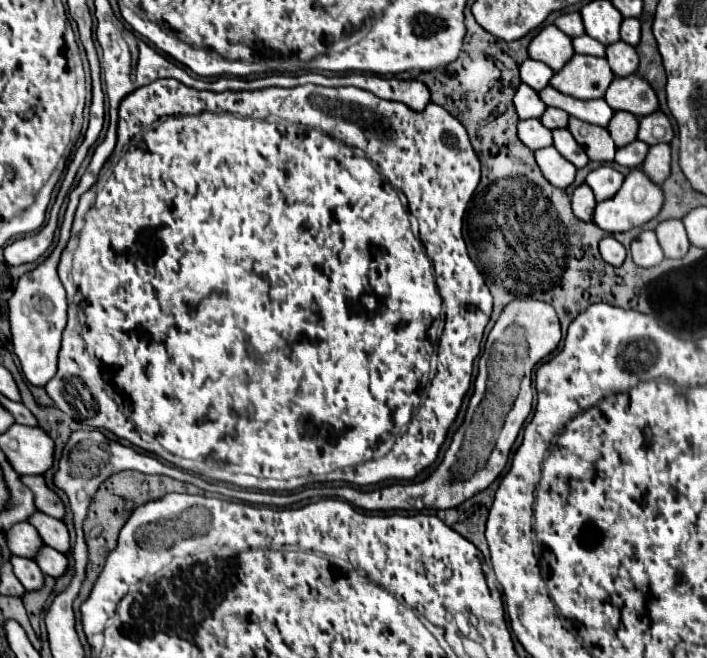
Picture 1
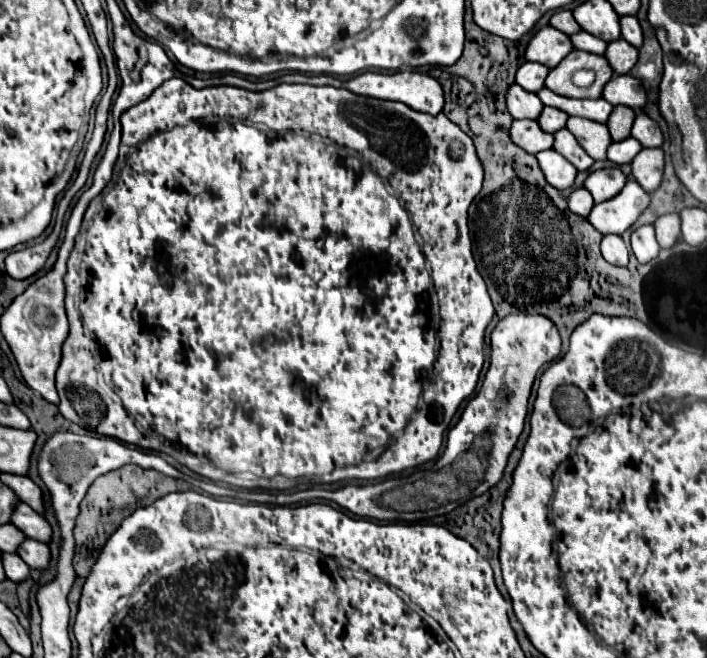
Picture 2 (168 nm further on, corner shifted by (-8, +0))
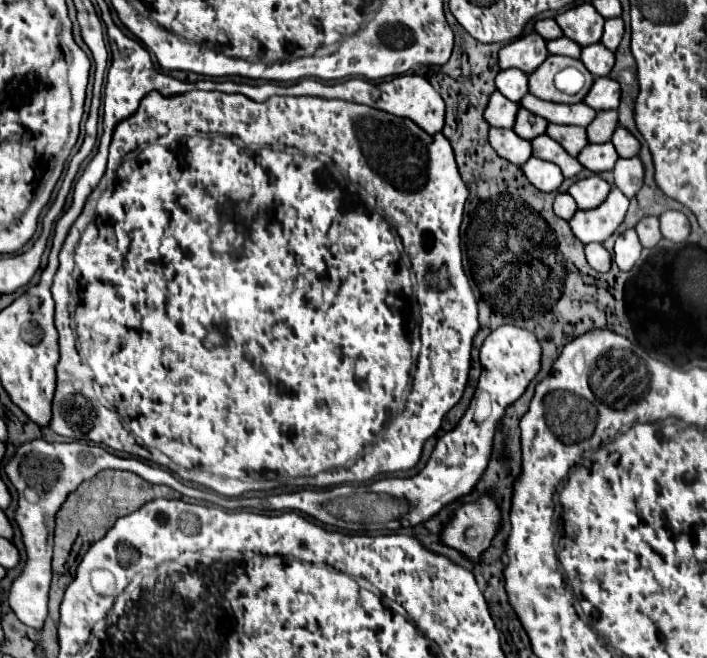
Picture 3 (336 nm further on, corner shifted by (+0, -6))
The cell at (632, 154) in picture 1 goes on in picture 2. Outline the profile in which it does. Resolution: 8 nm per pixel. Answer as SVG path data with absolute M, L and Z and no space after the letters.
M627 137L623 141L617 141L617 143L611 143L609 149L607 149L607 159L615 165L625 165L625 163L631 163L633 157L641 151L643 147L639 145L639 141L635 141L633 137Z

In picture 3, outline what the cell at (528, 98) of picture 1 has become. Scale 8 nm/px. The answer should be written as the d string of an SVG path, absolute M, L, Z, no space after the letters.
M495 91L489 99L489 105L483 113L483 117L487 119L487 123L491 127L503 127L503 129L511 129L515 125L517 119L517 111L519 111L519 103L509 101L507 97L499 95L499 91Z

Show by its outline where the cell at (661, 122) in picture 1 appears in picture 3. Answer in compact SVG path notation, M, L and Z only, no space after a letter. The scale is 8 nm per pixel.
M619 127L613 133L611 141L613 141L619 157L635 157L639 153L639 149L641 149L641 143L637 141L637 137L631 131L627 131L625 127Z

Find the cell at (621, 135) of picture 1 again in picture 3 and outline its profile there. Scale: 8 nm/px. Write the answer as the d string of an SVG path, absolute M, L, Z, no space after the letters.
M617 111L597 113L595 121L591 121L591 125L587 127L589 143L607 143L607 141L611 141L611 135L615 133L617 125L619 125Z

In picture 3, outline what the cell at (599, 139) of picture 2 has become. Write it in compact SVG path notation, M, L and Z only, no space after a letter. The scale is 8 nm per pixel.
M549 123L547 127L547 135L551 139L555 139L557 143L563 145L563 149L577 157L587 145L587 131L583 127L573 127L573 125L555 125L555 123Z

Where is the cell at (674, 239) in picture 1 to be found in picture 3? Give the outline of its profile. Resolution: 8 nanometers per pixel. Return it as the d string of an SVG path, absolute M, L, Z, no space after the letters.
M643 217L637 225L635 231L639 235L639 241L643 247L655 247L661 241L661 229L659 229L659 219L657 217Z

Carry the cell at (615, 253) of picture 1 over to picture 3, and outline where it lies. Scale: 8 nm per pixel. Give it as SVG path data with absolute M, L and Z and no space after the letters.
M589 243L585 247L585 255L587 255L587 261L593 269L603 271L603 273L611 269L611 255L601 243Z

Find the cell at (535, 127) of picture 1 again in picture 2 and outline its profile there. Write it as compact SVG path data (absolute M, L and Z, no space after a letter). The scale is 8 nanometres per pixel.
M515 119L511 123L509 135L517 147L521 147L523 151L527 151L531 155L553 147L553 135L543 133L539 123L531 121L531 119Z

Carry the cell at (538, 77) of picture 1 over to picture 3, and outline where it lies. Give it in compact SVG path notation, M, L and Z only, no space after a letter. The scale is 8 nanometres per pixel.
M505 69L497 75L495 85L507 99L521 101L529 93L527 81L527 73L523 73L521 69Z

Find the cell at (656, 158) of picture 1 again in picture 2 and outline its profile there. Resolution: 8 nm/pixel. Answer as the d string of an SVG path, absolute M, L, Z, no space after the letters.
M641 149L631 161L631 173L635 181L651 193L661 185L663 179L663 151L661 149Z

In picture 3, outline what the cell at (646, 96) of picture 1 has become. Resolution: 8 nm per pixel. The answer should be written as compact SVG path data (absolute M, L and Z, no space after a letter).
M597 77L583 101L597 111L617 109L621 103L621 87L611 77Z

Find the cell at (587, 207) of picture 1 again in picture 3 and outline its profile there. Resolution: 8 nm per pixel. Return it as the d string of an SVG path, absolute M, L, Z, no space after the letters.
M557 193L555 203L553 203L553 209L555 209L555 213L561 219L571 221L573 215L575 215L575 211L577 211L577 205L575 205L575 199L569 193Z

